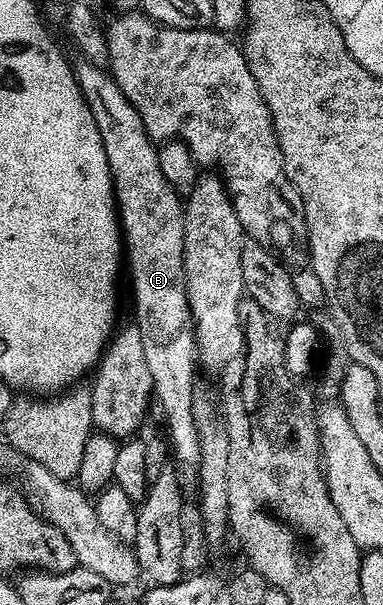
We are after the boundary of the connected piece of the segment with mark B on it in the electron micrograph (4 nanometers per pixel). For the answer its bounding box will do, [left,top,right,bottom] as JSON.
[71,58,201,477]

